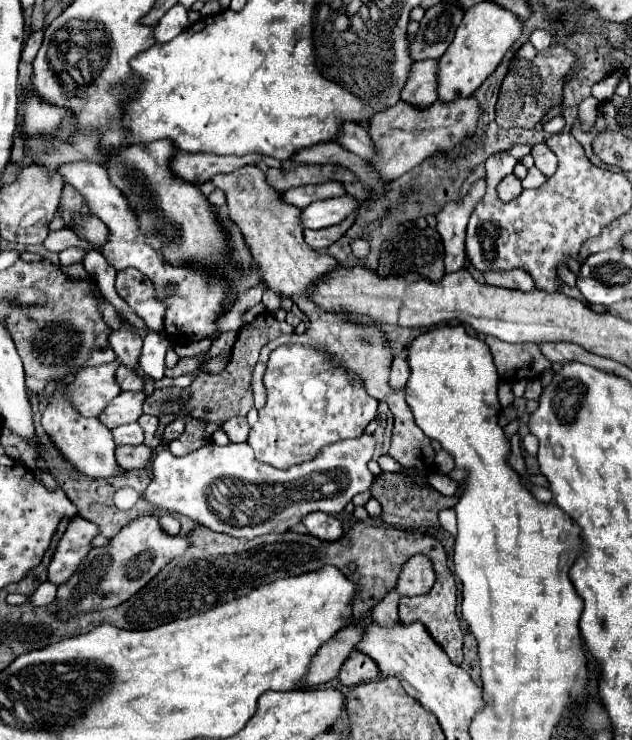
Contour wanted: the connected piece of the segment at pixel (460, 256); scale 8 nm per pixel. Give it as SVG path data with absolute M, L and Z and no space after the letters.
M479 179L471 185L469 193L459 201L449 201L437 215L437 231L443 237L445 245L445 269L453 273L463 269L465 261L465 227L469 215L473 213L477 201L485 195L485 179Z

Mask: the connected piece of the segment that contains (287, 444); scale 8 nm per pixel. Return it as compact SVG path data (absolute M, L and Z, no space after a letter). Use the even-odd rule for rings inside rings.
M283 345L275 349L267 361L263 385L267 389L267 405L259 411L259 421L253 425L247 443L253 447L257 461L277 469L289 469L293 465L311 461L325 445L361 437L365 425L373 421L377 413L377 399L365 393L361 379L355 373L335 367L321 349L301 345Z

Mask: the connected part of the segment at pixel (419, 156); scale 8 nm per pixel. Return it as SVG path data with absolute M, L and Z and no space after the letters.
M471 95L467 99L457 99L453 103L435 101L429 107L409 105L399 101L397 105L377 113L369 123L369 136L374 143L376 156L371 163L381 173L385 181L393 181L413 167L421 165L427 157L439 151L451 151L459 143L471 139L477 131L481 107L479 101Z

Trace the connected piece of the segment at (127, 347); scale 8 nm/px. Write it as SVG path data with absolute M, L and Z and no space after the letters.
M121 313L117 315L121 319L121 327L109 335L111 349L117 353L117 361L135 369L143 347L143 337L137 335L135 327Z

